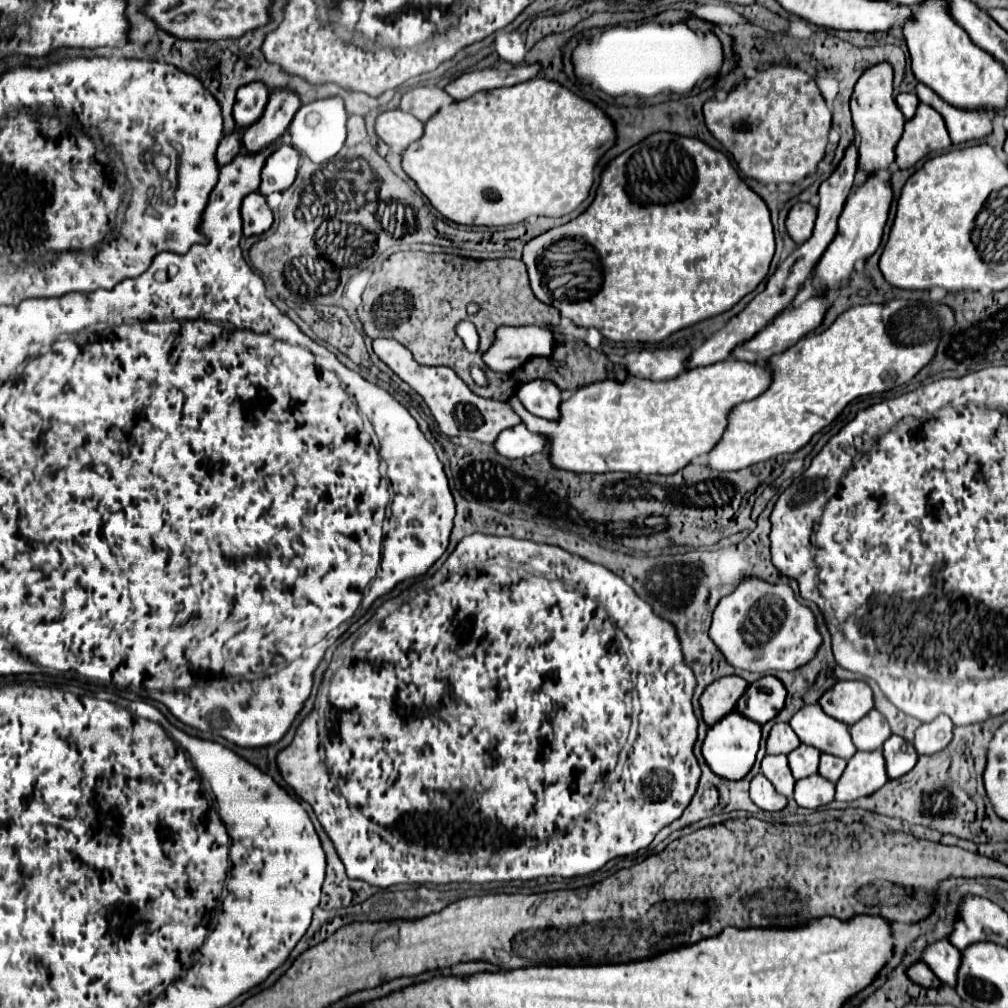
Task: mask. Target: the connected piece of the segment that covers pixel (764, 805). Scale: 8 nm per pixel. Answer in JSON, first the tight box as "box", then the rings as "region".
{"box":[750,773,786,811],"region":[[[758,773],[750,781],[750,797],[760,809],[766,809],[766,811],[780,811],[786,807],[786,797],[780,795],[762,773]]]}

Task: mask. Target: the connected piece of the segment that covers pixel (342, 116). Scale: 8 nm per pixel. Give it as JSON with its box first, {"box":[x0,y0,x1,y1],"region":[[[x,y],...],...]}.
{"box":[288,97,346,163],"region":[[[340,97],[322,99],[312,105],[302,105],[294,115],[294,121],[288,127],[288,137],[294,149],[306,155],[312,163],[326,163],[338,155],[346,141],[346,109]]]}

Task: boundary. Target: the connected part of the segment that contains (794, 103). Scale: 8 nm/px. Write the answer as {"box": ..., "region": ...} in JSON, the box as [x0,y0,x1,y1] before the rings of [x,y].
{"box":[704,65,832,185],"region":[[[772,65],[770,69],[760,71],[756,79],[748,79],[746,83],[738,85],[726,101],[706,101],[704,119],[708,131],[724,145],[746,177],[752,177],[764,185],[778,185],[796,183],[816,171],[816,165],[826,153],[832,113],[828,111],[826,99],[822,97],[812,75],[794,65]]]}

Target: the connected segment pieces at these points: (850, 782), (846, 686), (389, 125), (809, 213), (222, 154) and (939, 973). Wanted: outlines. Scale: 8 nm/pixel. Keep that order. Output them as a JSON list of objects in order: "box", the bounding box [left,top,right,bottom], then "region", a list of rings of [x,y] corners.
[{"box":[836,751,888,801],"region":[[[856,751],[848,761],[844,775],[836,783],[838,801],[854,801],[878,791],[888,781],[884,773],[884,757],[878,751]]]},{"box":[818,679,874,725],"region":[[[858,679],[838,681],[832,689],[828,689],[828,693],[824,693],[824,697],[820,697],[818,703],[824,713],[846,725],[854,725],[874,707],[872,689]]]},{"box":[376,109,424,151],"region":[[[400,109],[386,111],[376,119],[376,133],[388,147],[404,151],[412,141],[424,135],[424,123]]]},{"box":[786,203,816,245],"region":[[[796,203],[786,219],[786,229],[796,245],[804,243],[814,229],[816,221],[816,209],[810,203]]]},{"box":[216,131,242,167],"region":[[[234,131],[232,135],[224,137],[216,149],[216,161],[218,161],[218,167],[224,167],[226,163],[230,163],[242,149],[242,143],[240,143],[240,135]]]},{"box":[922,941,962,987],"region":[[[936,941],[932,943],[924,955],[922,961],[934,971],[934,975],[950,985],[956,987],[956,979],[958,979],[958,969],[960,969],[960,961],[962,961],[962,951],[956,949],[950,941]]]}]

